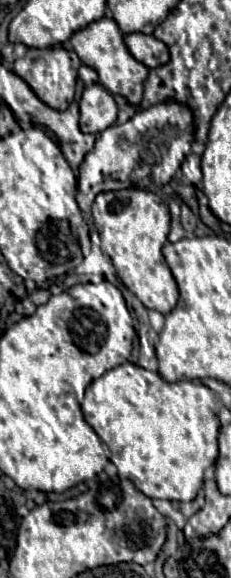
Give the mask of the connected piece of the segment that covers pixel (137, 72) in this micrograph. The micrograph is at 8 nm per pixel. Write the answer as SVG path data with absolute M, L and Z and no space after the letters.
M100 18L96 22L88 24L84 30L76 32L70 38L70 44L72 44L74 52L80 56L82 64L92 66L98 72L98 76L100 76L98 82L106 90L110 90L112 94L122 94L128 98L128 102L132 102L134 106L140 106L142 96L144 96L144 82L148 78L148 68L128 52L126 44L124 44L124 36L112 18Z

